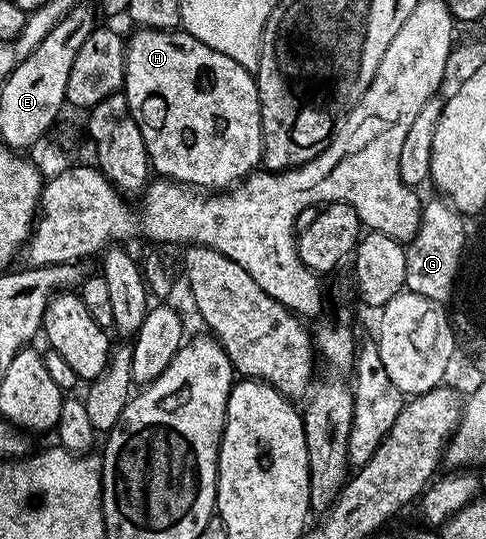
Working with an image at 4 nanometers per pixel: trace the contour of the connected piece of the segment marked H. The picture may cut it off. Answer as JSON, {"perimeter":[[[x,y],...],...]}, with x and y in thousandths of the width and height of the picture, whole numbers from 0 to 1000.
{"perimeter":[[[282,52],[257,82],[257,158],[253,173],[294,245],[307,306],[333,332],[379,338],[422,356],[463,356],[512,328],[539,306],[537,195],[527,143],[502,130],[475,104],[426,89],[379,56],[300,56]]]}

